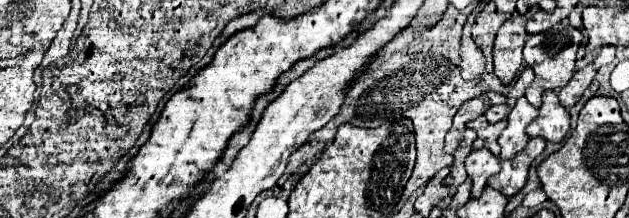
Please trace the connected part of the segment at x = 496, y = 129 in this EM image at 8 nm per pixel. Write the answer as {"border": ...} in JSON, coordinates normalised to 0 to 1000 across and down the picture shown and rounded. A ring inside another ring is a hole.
{"border":[[[806,555],[793,564],[774,564],[771,583],[758,592],[758,638],[752,647],[752,683],[777,683],[784,711],[793,711],[790,628],[806,583]]]}

